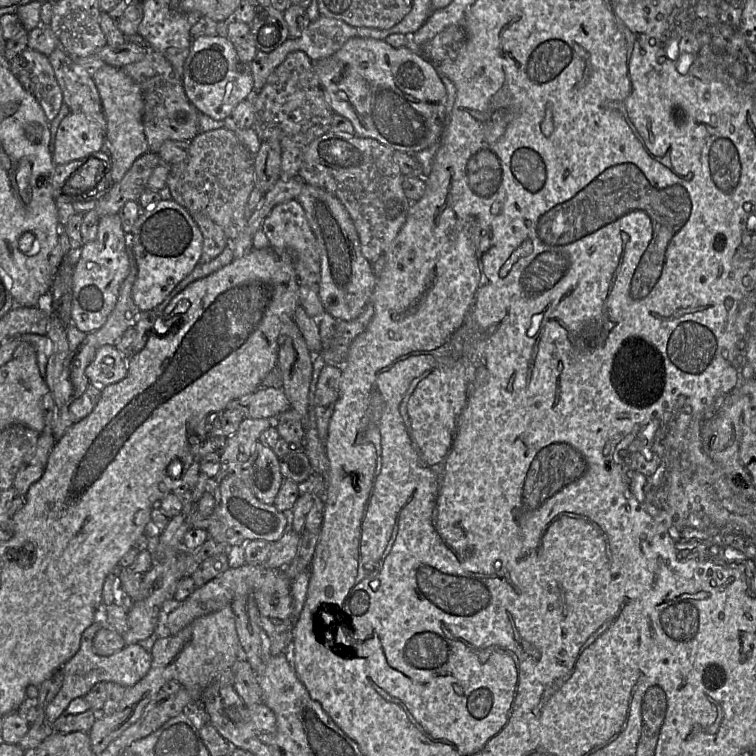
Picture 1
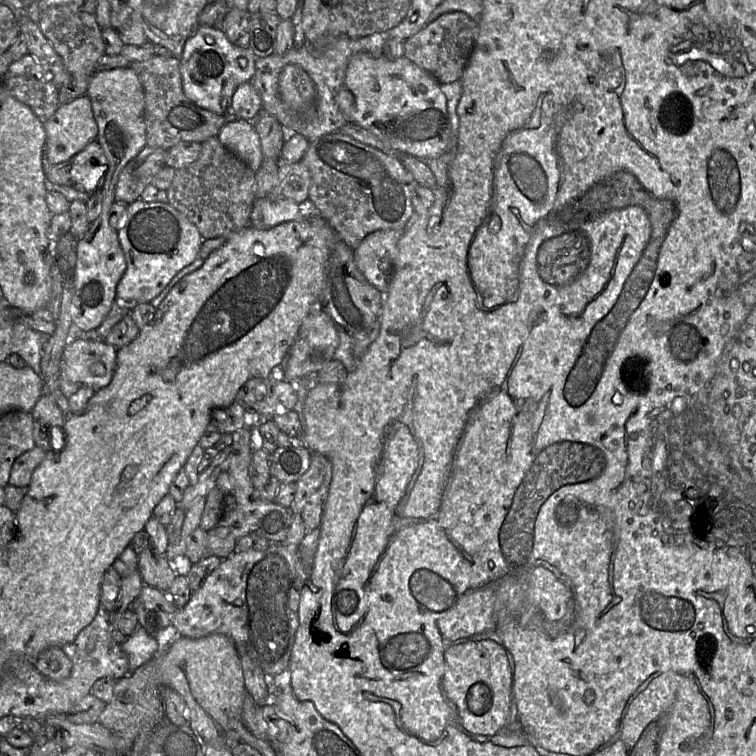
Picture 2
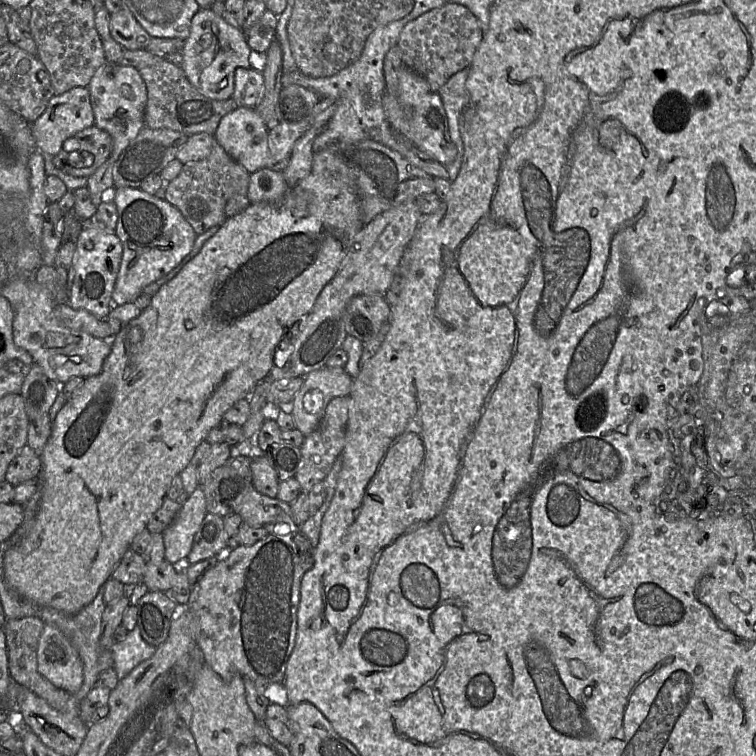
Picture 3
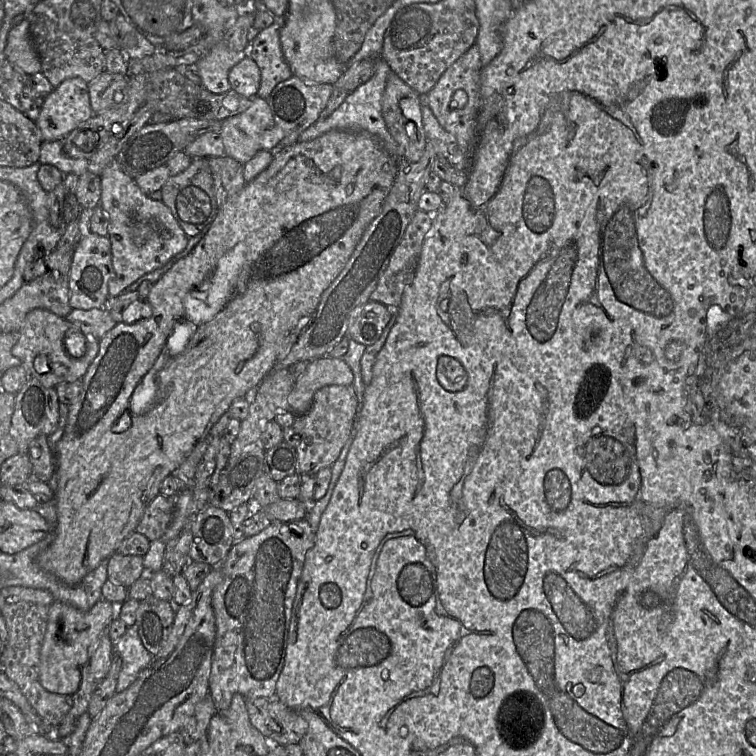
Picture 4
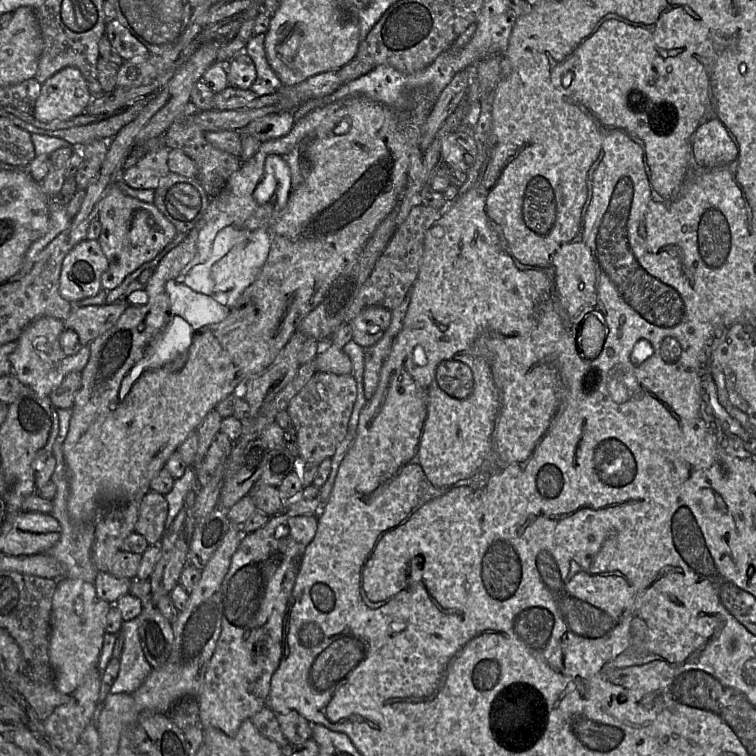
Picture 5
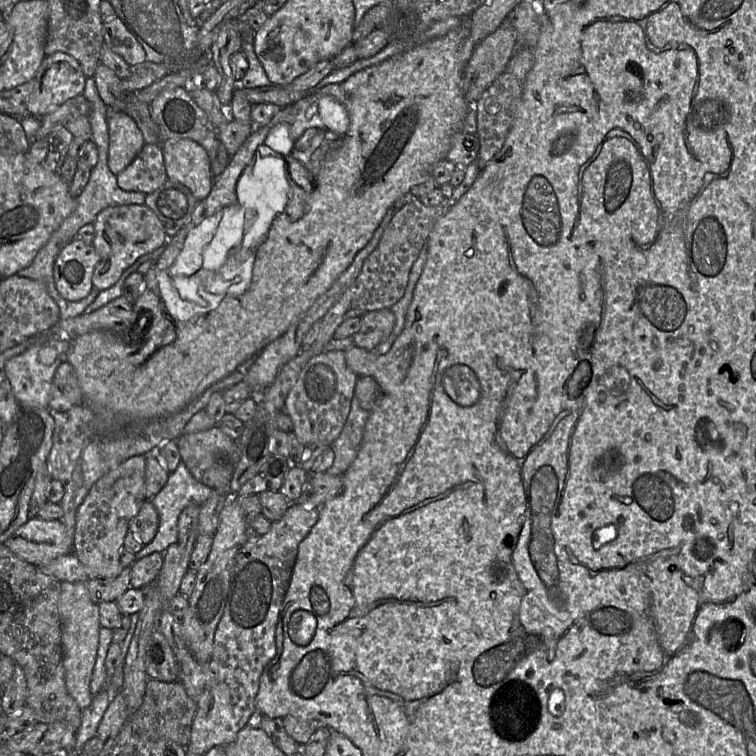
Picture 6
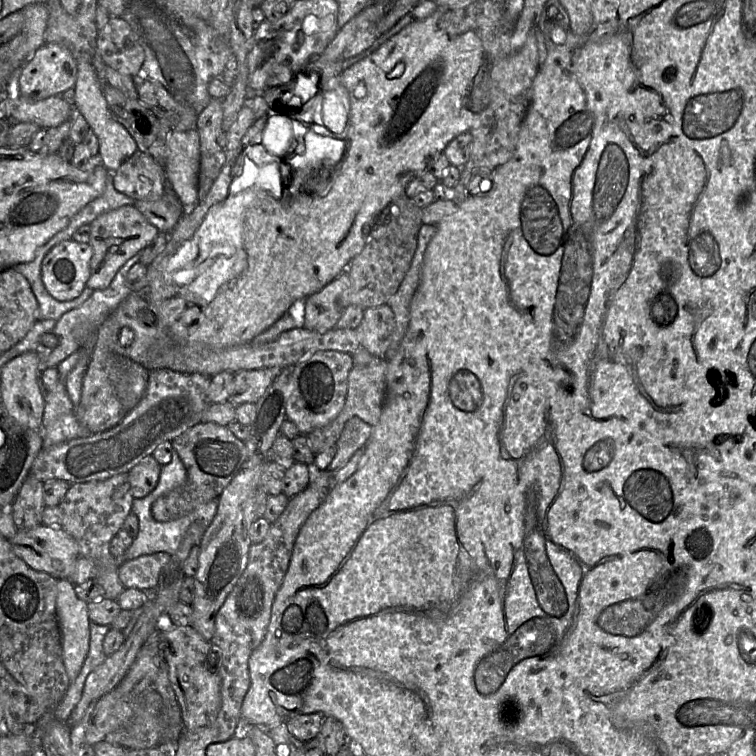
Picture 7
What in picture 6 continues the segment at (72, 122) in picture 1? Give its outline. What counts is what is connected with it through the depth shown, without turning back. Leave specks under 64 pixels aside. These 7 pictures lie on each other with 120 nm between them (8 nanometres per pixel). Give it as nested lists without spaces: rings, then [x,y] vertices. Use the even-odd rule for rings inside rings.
[[[62,52],[46,56],[32,81],[27,115],[35,118],[41,118],[65,101],[82,95],[86,85],[80,63]]]

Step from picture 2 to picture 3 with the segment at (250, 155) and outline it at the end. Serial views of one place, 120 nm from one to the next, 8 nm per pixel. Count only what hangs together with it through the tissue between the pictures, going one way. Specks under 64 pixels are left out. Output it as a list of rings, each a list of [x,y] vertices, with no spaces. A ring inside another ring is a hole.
[[[238,107],[221,119],[214,137],[229,156],[252,174],[267,168],[268,134],[256,108]]]

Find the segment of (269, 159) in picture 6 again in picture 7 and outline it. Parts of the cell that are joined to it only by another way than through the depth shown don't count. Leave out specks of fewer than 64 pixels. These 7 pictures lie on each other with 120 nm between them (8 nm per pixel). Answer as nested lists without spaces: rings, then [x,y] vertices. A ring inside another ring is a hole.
[[[244,157],[242,173],[233,179],[229,195],[236,195],[252,186],[258,186],[270,193],[273,198],[281,199],[283,196],[283,184],[279,166],[277,164],[257,166],[250,158]]]

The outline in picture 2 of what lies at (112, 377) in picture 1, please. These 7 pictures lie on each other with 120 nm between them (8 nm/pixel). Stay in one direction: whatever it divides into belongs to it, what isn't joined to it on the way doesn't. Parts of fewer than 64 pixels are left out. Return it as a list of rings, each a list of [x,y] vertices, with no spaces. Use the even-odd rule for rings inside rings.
[[[98,339],[71,340],[63,350],[60,376],[96,390],[106,387],[116,368],[117,351]]]

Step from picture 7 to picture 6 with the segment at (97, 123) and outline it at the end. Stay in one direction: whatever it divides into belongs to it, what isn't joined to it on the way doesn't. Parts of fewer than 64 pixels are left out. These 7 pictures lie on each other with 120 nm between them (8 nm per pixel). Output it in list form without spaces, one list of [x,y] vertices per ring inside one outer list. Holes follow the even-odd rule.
[[[107,110],[109,134],[108,167],[114,175],[122,172],[145,145],[135,121],[123,112]]]

